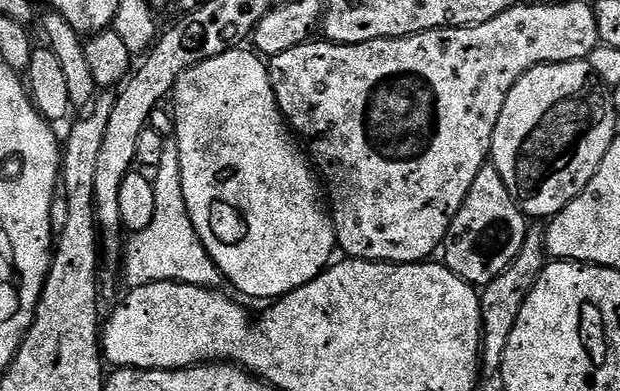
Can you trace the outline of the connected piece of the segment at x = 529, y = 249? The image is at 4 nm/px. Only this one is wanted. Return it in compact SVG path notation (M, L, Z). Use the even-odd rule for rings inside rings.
M528 226L527 236L521 245L521 253L513 257L509 269L505 269L501 277L494 279L488 287L482 288L479 296L479 312L483 318L481 367L484 372L498 372L502 368L505 345L509 345L509 333L513 333L513 325L517 325L517 313L521 313L525 297L533 289L540 273L549 262L549 256L543 246L544 234L542 226Z

